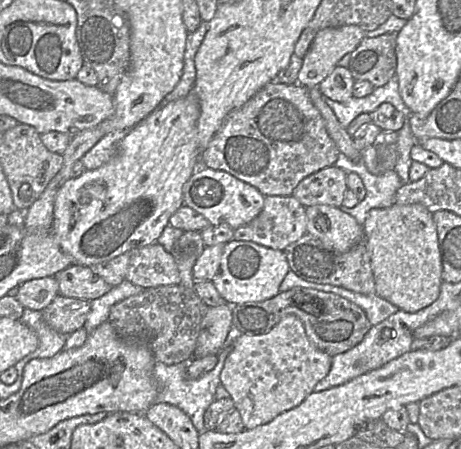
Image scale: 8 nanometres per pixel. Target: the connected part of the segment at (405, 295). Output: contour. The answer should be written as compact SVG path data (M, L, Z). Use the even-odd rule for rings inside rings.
M393 204L369 211L363 224L365 242L371 257L376 294L399 309L415 313L440 295L442 258L433 213L424 205Z

